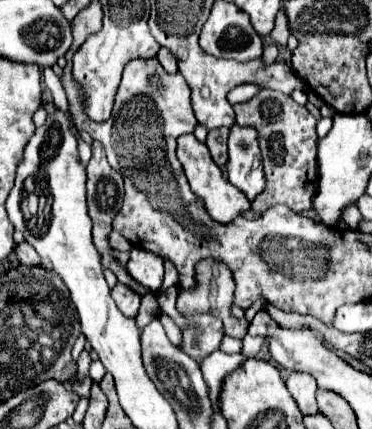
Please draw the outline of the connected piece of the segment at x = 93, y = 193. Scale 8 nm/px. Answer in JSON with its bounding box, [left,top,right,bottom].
[87,141,151,295]

